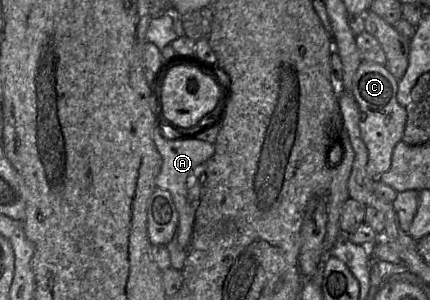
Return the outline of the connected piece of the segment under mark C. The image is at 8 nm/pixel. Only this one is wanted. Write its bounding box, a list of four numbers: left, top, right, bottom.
[351,61,406,179]

